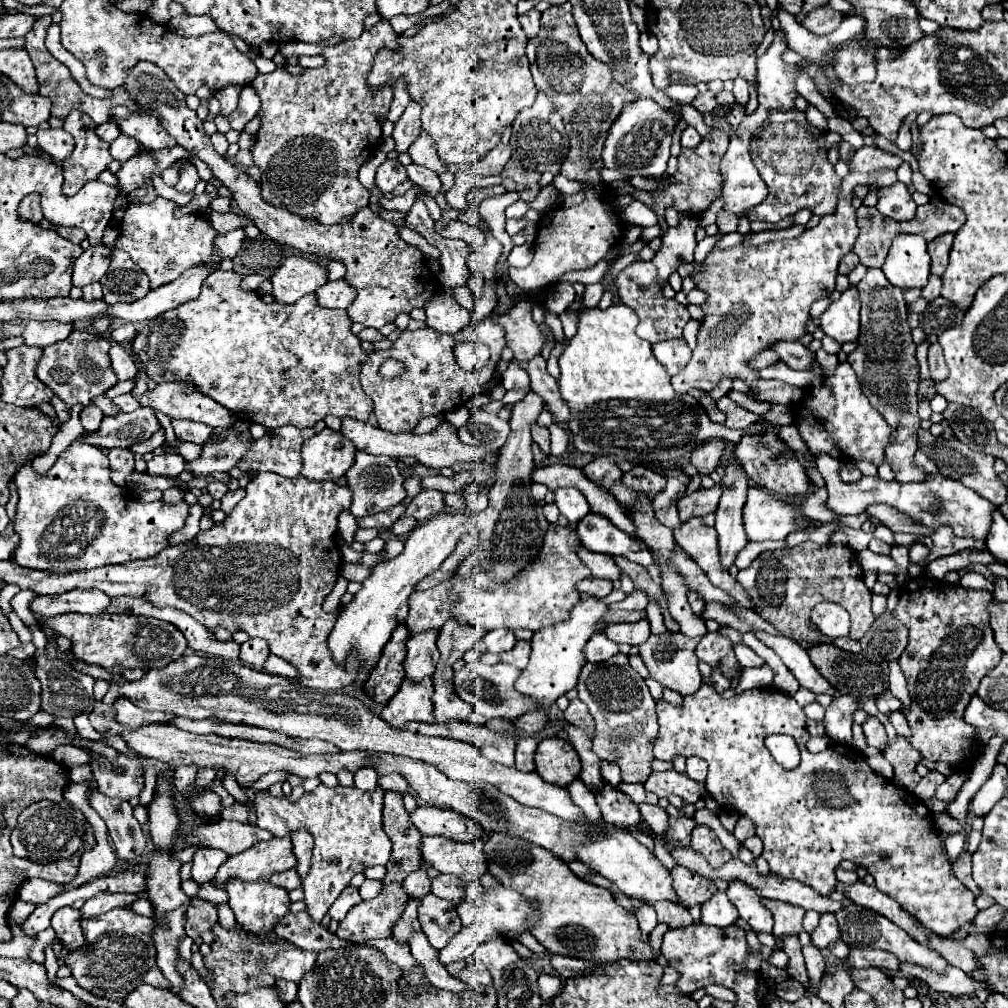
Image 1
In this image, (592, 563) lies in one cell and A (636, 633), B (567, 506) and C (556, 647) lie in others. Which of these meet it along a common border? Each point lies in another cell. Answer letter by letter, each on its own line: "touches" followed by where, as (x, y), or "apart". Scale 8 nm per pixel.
A: apart
B: apart
C: apart

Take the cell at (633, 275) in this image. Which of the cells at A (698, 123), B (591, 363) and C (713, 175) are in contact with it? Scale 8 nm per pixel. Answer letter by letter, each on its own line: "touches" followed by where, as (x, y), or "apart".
A: apart
B: touches (637, 323)
C: touches (688, 214)

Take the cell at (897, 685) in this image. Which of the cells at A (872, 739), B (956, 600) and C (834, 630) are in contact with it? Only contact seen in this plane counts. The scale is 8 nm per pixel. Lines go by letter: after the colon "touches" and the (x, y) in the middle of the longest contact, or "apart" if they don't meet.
A: apart
B: touches (905, 682)
C: apart

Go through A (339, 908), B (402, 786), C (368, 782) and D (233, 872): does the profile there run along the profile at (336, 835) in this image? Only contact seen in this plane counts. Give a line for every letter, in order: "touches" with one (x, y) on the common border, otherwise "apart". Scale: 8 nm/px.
A: touches (337, 897)
B: touches (381, 787)
C: touches (363, 789)
D: touches (282, 836)

